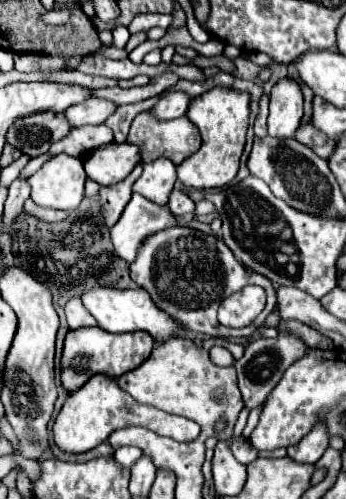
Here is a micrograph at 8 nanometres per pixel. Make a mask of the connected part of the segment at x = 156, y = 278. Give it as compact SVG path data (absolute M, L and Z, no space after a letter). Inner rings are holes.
M175 226L149 236L149 240L145 240L145 244L139 248L137 260L129 266L129 274L137 286L151 294L157 308L163 308L163 312L173 316L187 330L209 336L251 336L265 324L265 318L277 304L276 292L269 279L241 266L225 242L193 228ZM247 284L259 284L265 290L267 299L263 312L245 328L221 326L217 320L219 304Z

